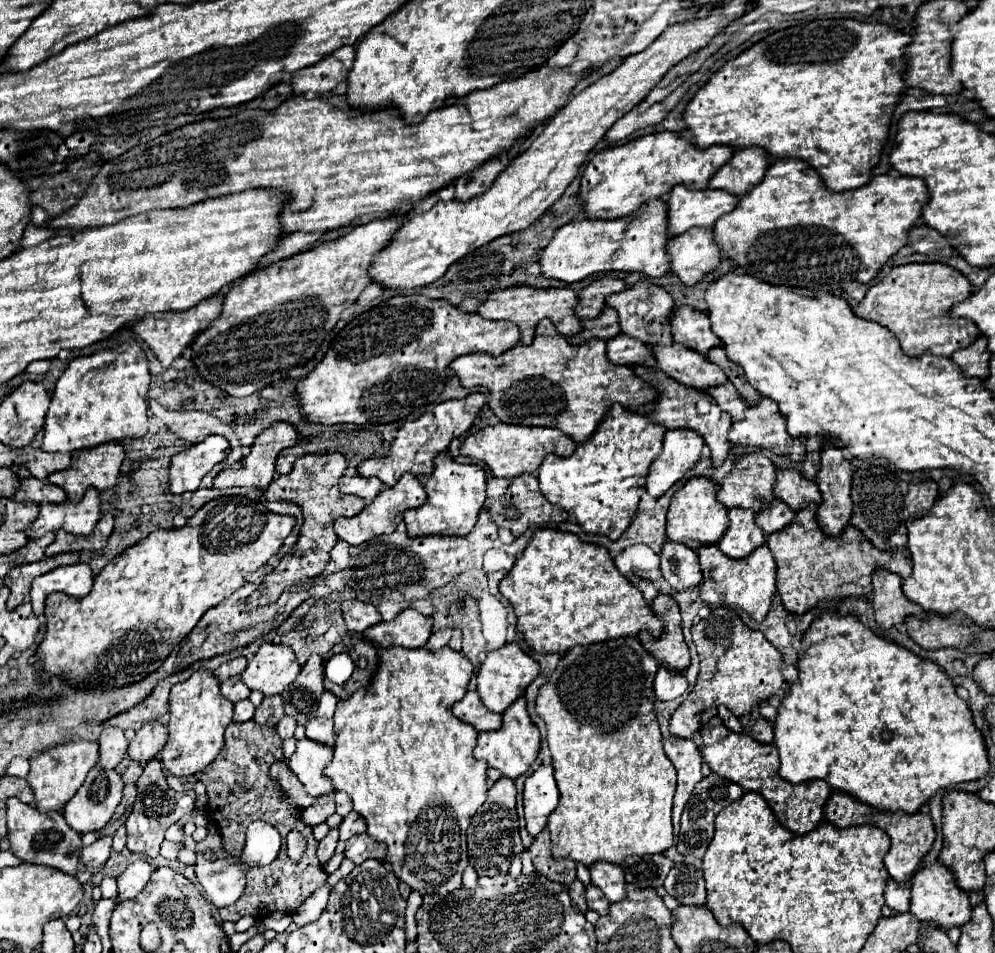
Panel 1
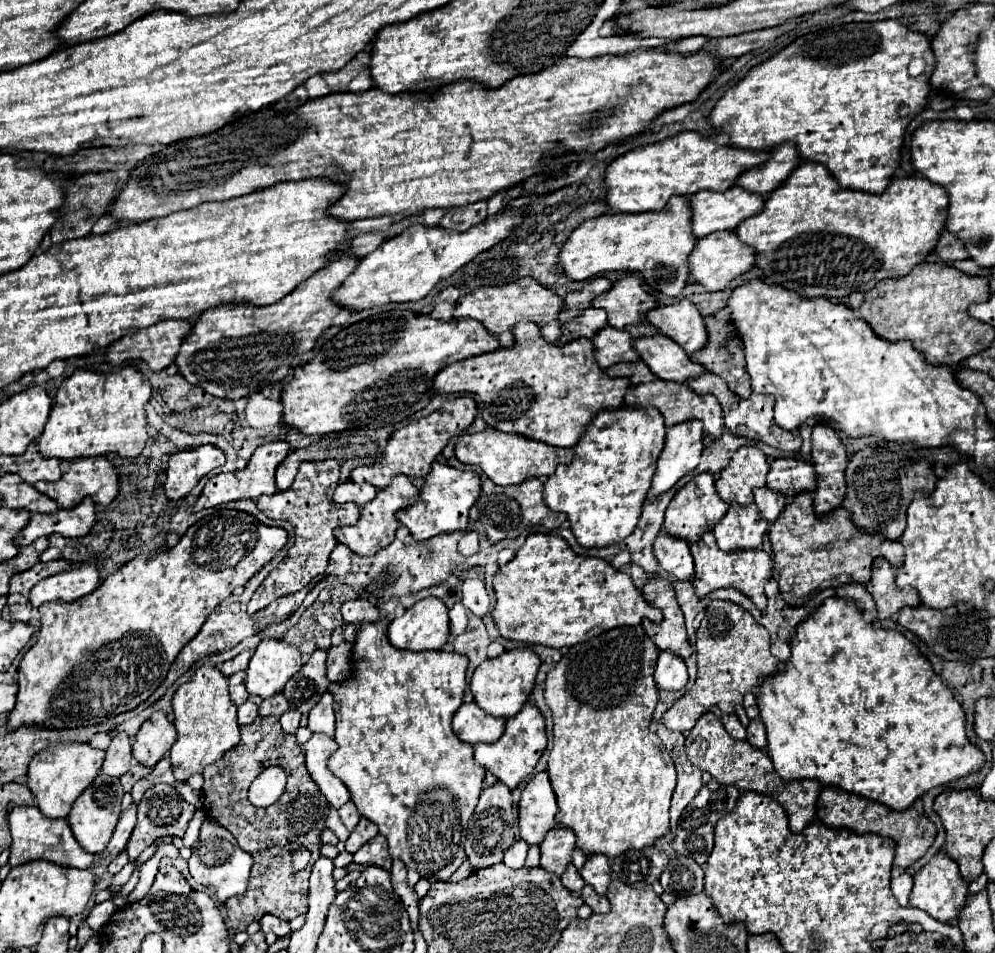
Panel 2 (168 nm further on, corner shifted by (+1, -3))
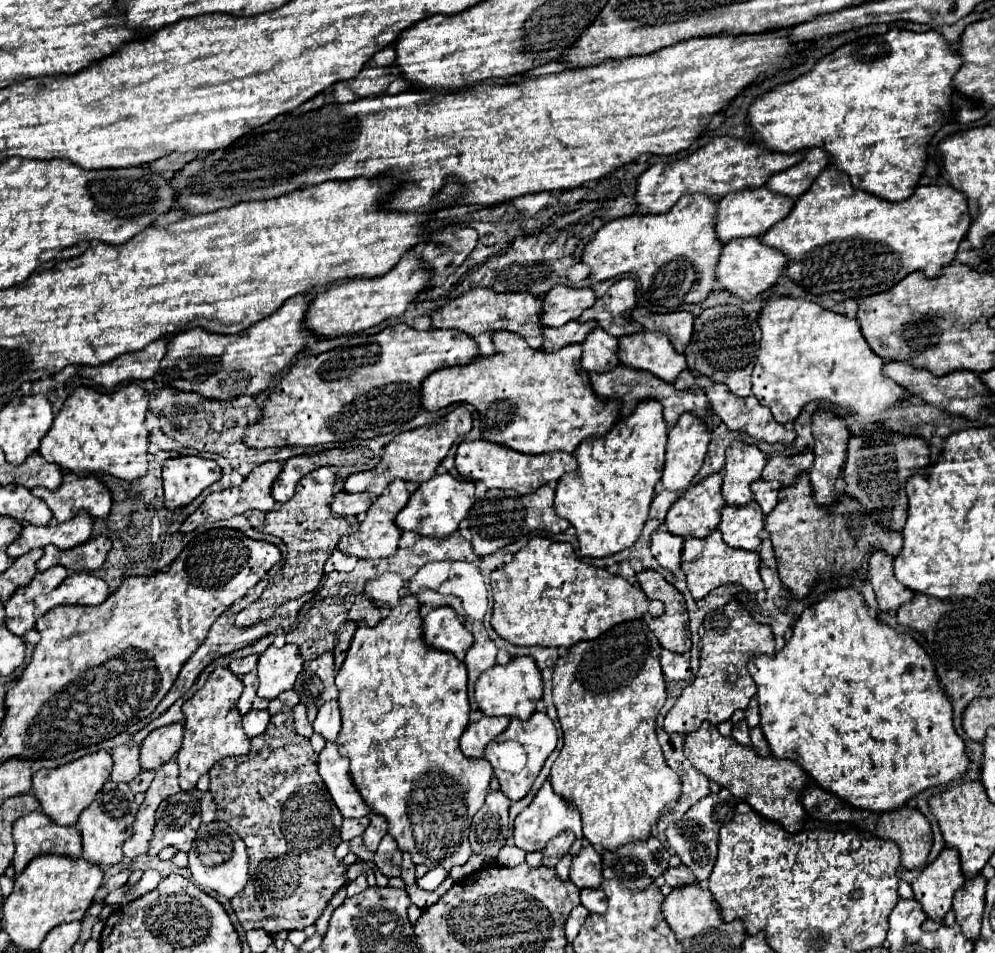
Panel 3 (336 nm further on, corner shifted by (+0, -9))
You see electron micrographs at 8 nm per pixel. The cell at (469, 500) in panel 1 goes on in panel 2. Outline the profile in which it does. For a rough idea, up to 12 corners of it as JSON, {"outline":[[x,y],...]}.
{"outline":[[434,461],[396,517],[418,541],[462,531],[480,477]]}

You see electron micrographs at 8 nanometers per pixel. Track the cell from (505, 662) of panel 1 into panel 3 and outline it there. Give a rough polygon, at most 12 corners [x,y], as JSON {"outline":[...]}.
{"outline":[[531,657],[493,665],[475,683],[485,715],[529,719],[543,693]]}

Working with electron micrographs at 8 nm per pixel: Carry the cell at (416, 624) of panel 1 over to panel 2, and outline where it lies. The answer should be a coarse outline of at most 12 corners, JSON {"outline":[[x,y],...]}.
{"outline":[[426,597],[390,623],[398,649],[444,649],[448,607]]}

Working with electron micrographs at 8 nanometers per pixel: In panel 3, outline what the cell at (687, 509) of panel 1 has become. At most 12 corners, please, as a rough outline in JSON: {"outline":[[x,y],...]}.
{"outline":[[715,473],[689,487],[671,505],[667,531],[707,537],[725,507]]}

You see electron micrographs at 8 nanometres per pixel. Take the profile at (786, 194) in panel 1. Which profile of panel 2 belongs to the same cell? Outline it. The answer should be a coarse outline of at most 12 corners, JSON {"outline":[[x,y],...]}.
{"outline":[[804,161],[736,235],[756,273],[842,299],[934,251],[948,195]]}

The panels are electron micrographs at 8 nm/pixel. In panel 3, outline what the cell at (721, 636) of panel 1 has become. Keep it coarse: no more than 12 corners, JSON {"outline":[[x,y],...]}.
{"outline":[[737,601],[705,615],[699,673],[665,715],[689,735],[747,709],[747,663],[775,653]]}

